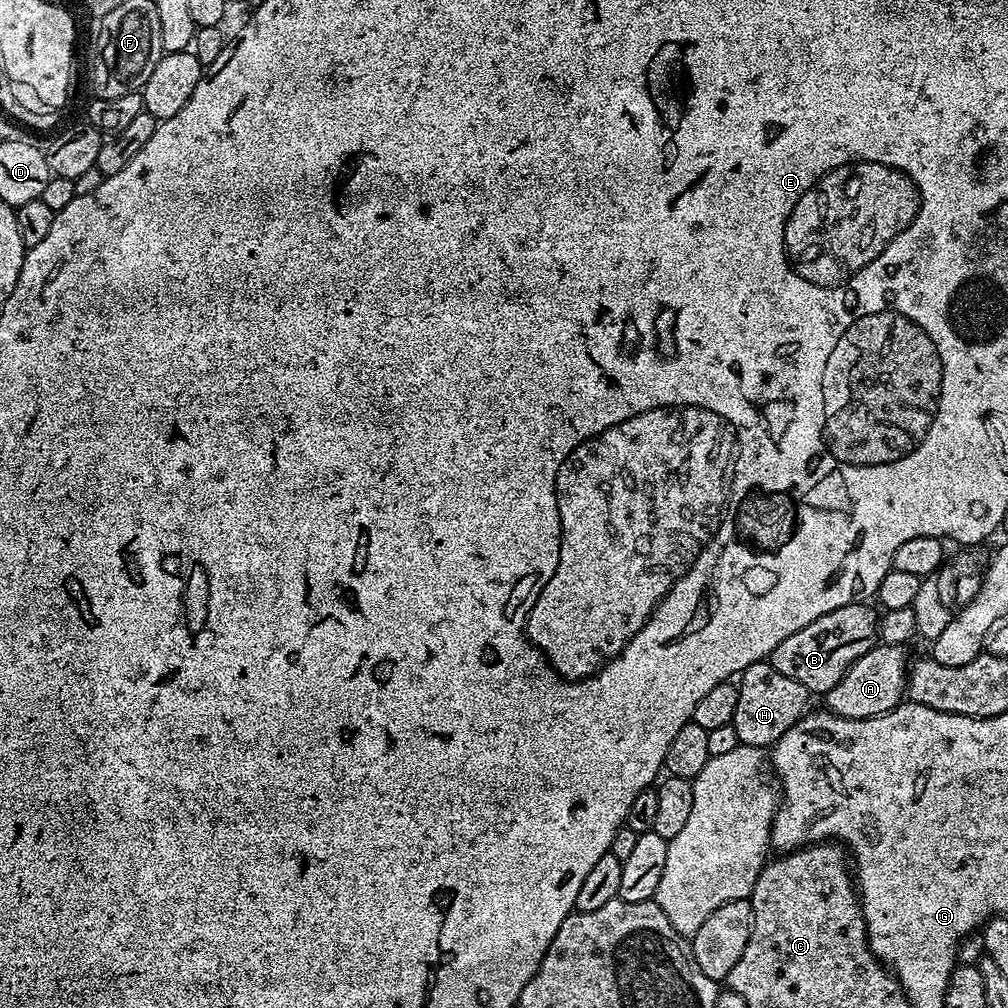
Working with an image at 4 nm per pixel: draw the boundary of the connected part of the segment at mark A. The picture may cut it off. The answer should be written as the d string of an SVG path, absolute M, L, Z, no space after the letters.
M873 644L862 658L858 658L838 678L838 682L826 694L827 711L847 720L865 720L894 710L906 696L910 656L899 644Z

